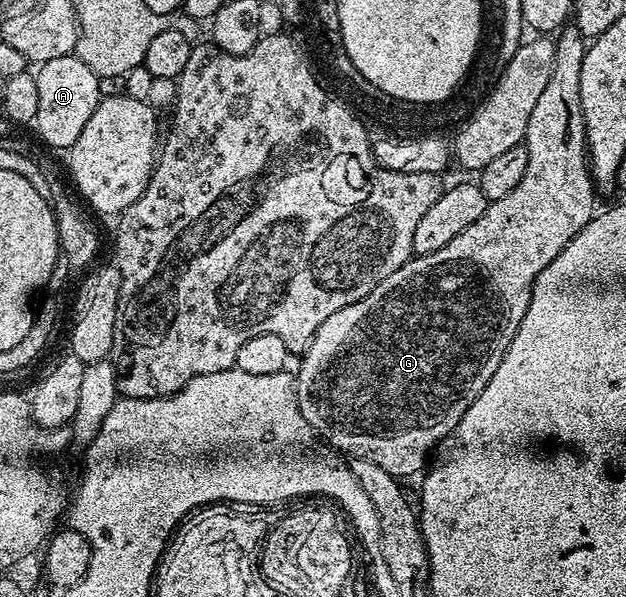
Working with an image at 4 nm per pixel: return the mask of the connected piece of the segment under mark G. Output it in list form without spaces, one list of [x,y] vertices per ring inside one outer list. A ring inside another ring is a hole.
[[[566,24],[557,33],[553,43],[552,76],[549,77],[543,94],[536,100],[536,105],[532,108],[532,113],[528,118],[528,128],[525,129],[524,145],[528,152],[528,168],[524,168],[524,176],[521,178],[520,184],[516,184],[516,188],[512,188],[512,192],[508,192],[508,196],[503,196],[501,200],[489,203],[484,216],[480,216],[480,220],[476,220],[476,224],[464,228],[464,232],[460,232],[460,236],[448,240],[448,244],[444,244],[444,248],[440,248],[440,252],[411,257],[410,261],[404,263],[400,268],[396,268],[396,272],[392,272],[392,276],[388,276],[388,280],[376,284],[376,288],[372,288],[372,292],[367,298],[356,304],[348,304],[348,308],[340,308],[340,312],[332,312],[332,316],[328,316],[328,320],[324,320],[324,324],[320,324],[320,328],[313,338],[309,339],[307,346],[310,347],[307,348],[306,355],[303,356],[298,370],[296,369],[298,407],[311,431],[321,441],[323,438],[326,441],[323,443],[327,447],[333,448],[343,455],[350,454],[351,459],[367,458],[372,460],[372,464],[380,464],[380,468],[384,468],[384,472],[388,472],[393,478],[407,480],[406,478],[412,477],[413,474],[419,473],[418,475],[421,475],[423,473],[424,467],[431,455],[435,453],[436,447],[454,431],[456,424],[460,424],[460,420],[468,412],[468,408],[476,400],[476,396],[480,396],[480,392],[484,392],[488,380],[492,380],[492,376],[496,376],[496,368],[500,368],[500,364],[504,360],[504,352],[508,352],[508,348],[524,320],[524,312],[528,312],[528,304],[532,300],[532,292],[538,277],[548,268],[548,264],[552,264],[552,260],[556,260],[556,256],[560,256],[560,252],[564,252],[564,248],[570,243],[572,236],[576,236],[576,232],[580,232],[580,228],[584,228],[584,224],[588,224],[596,213],[596,207],[594,207],[596,183],[590,177],[590,159],[586,153],[586,129],[584,128],[583,109],[580,105],[580,69],[583,67],[586,42],[581,37],[578,28],[573,24]]]

